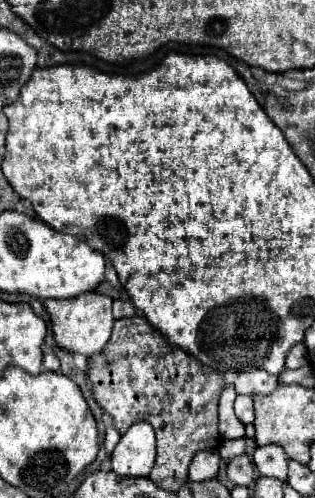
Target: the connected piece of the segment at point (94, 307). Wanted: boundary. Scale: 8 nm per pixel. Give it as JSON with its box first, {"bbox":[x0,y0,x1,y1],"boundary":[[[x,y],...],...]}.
{"bbox":[44,292,114,356],"boundary":[[[84,292],[82,296],[74,296],[74,300],[44,300],[44,308],[50,314],[56,346],[60,346],[66,352],[92,356],[96,352],[102,352],[102,348],[110,340],[114,318],[112,318],[112,298],[106,294]]]}

